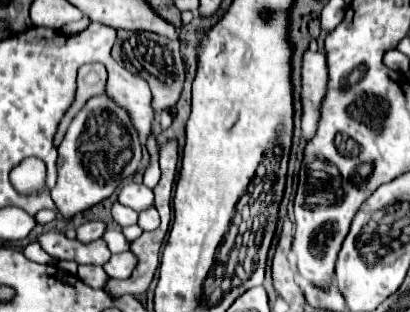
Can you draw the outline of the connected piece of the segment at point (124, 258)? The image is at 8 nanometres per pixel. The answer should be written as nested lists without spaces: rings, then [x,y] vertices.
[[[132,252],[112,254],[112,258],[102,268],[110,278],[126,278],[134,270],[134,254]]]

